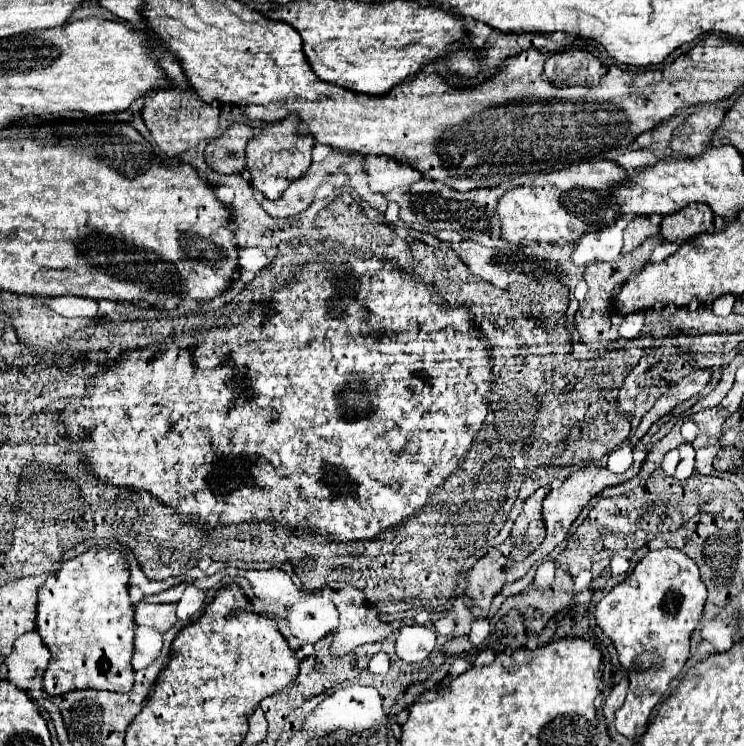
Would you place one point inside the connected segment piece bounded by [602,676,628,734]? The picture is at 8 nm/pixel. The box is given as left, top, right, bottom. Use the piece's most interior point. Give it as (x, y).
(616, 699)

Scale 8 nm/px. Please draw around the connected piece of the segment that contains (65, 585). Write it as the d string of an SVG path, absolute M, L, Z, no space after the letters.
M94 546L88 552L64 562L62 568L38 590L36 630L52 654L44 672L44 690L50 696L86 688L114 692L128 692L132 688L134 670L130 658L134 652L134 606L128 598L128 576L128 560L120 550Z

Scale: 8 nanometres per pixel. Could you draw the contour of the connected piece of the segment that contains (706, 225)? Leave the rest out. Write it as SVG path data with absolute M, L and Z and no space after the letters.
M688 204L686 208L662 218L660 236L668 242L690 240L704 232L714 232L714 214L706 204Z

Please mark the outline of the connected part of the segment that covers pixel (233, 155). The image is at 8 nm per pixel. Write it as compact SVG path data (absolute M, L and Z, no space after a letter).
M234 122L222 136L208 142L204 156L206 164L218 174L238 174L246 168L246 142L254 136L252 128L244 122Z

